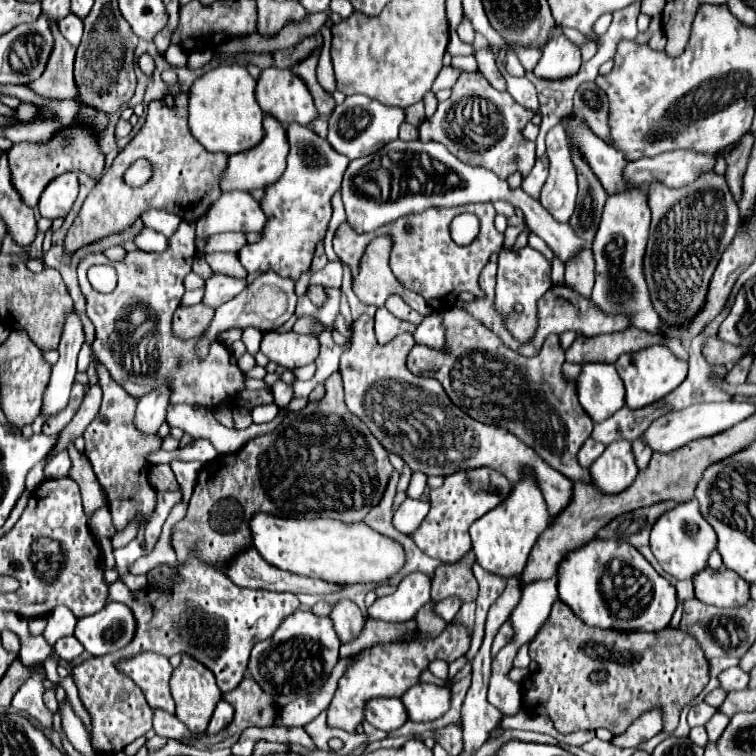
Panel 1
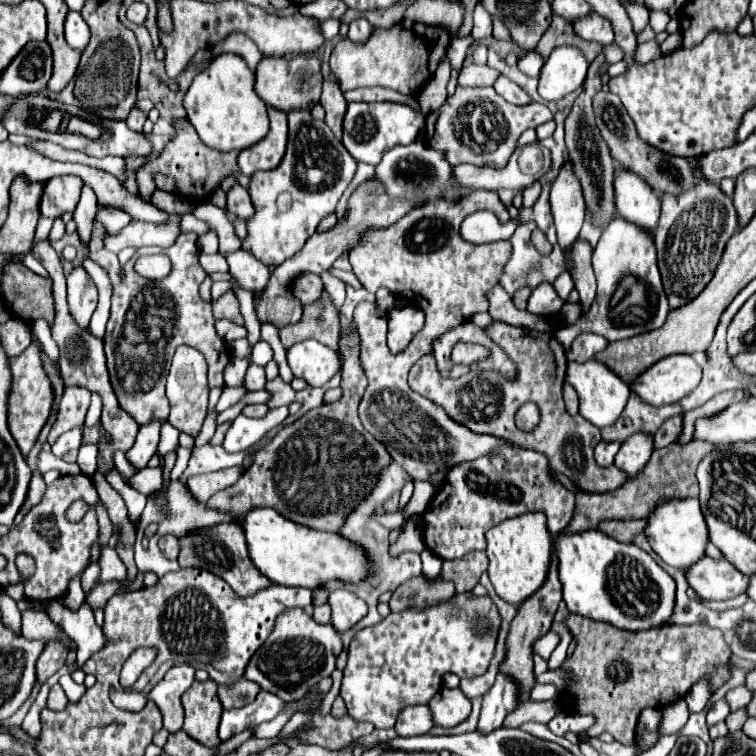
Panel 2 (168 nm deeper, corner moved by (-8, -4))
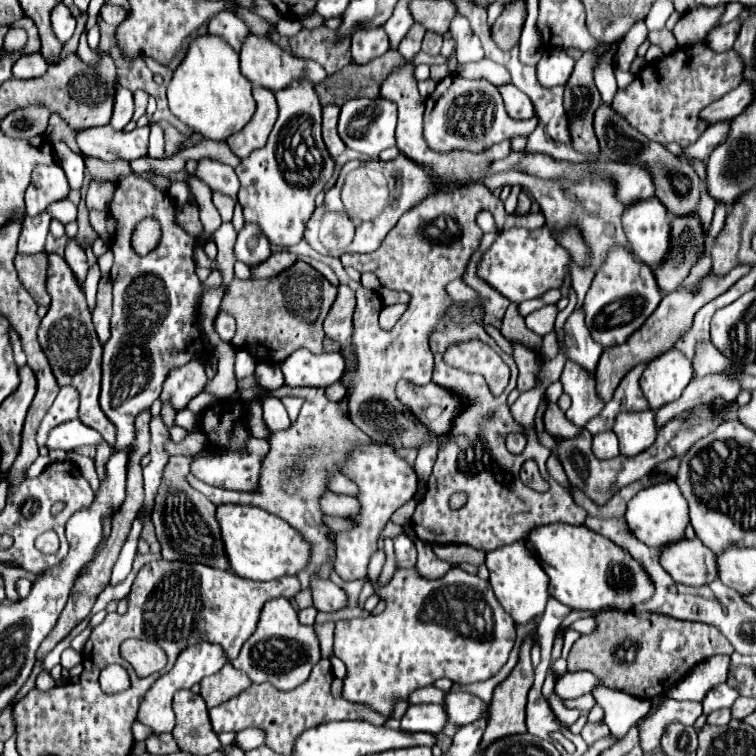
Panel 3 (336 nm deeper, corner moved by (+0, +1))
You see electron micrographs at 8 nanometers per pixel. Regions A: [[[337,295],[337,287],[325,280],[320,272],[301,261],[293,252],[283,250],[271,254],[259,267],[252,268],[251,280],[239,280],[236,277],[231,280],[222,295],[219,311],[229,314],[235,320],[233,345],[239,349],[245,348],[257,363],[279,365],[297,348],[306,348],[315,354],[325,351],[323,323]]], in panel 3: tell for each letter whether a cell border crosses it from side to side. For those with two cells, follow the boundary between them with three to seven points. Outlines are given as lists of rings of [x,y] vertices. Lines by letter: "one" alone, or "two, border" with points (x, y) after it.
A: two, border (299, 258), (286, 270), (273, 278), (251, 279)

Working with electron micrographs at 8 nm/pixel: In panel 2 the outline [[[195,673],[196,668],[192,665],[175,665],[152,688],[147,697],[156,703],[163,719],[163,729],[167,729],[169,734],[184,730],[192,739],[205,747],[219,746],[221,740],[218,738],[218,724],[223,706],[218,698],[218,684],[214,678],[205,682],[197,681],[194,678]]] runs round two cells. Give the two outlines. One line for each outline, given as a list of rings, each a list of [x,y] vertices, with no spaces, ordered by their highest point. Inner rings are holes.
[[[175,665],[147,695],[160,710],[163,729],[167,729],[169,734],[182,730],[185,712],[181,698],[184,692],[194,684],[195,673],[196,668],[192,665]]]
[[[214,678],[200,682],[194,680],[190,689],[184,692],[181,703],[185,712],[182,730],[205,747],[221,744],[218,738],[218,724],[223,706],[218,698],[218,684]]]

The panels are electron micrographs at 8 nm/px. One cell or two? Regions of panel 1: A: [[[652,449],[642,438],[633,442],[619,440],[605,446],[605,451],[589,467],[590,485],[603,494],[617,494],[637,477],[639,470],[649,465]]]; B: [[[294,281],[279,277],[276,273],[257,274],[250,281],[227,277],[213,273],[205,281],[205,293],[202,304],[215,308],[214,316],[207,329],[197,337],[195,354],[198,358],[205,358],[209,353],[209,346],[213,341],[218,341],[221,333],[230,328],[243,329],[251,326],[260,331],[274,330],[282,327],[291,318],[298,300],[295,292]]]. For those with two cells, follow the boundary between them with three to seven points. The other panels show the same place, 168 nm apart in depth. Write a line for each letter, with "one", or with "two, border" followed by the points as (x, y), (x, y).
A: two, border (631, 442), (632, 454), (638, 470)
B: two, border (248, 281), (237, 295), (215, 308)

